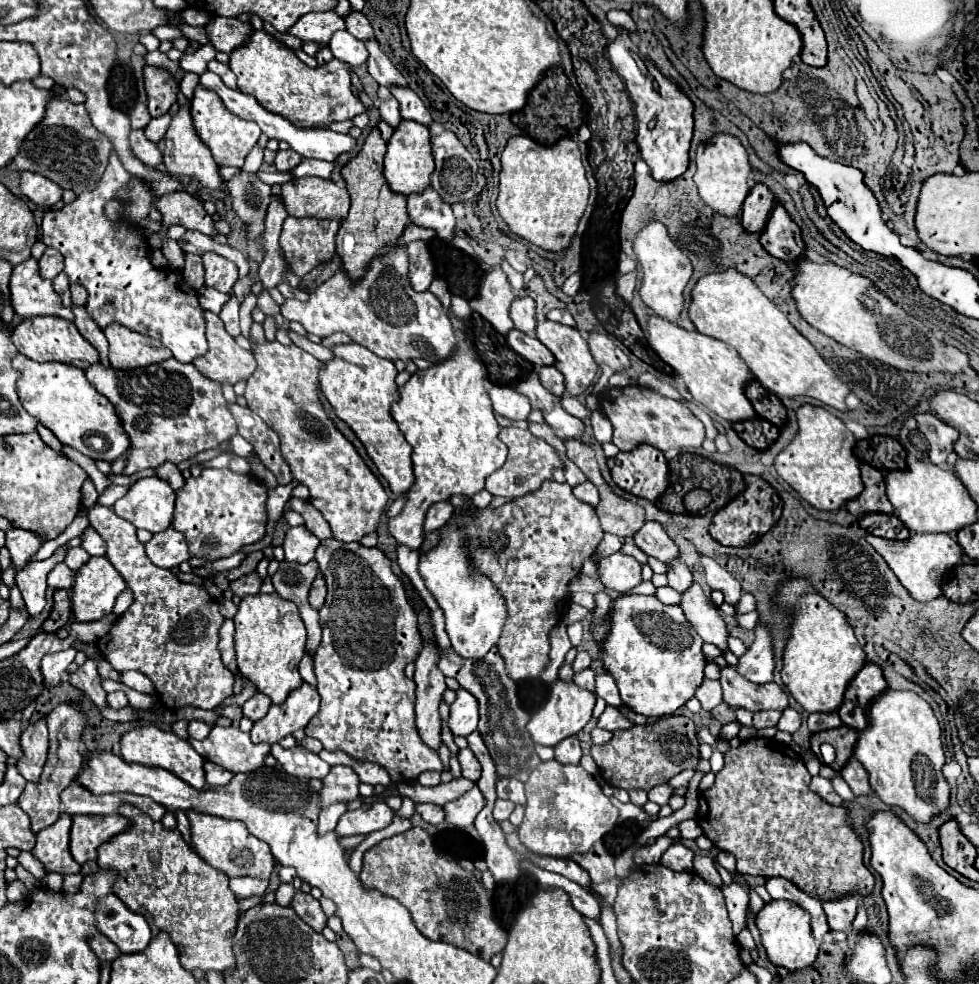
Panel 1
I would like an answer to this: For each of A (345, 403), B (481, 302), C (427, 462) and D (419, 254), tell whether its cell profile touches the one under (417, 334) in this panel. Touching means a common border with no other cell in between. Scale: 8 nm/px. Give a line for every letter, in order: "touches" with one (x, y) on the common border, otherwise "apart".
A: touches (372, 352)
B: apart
C: touches (453, 335)
D: touches (408, 274)

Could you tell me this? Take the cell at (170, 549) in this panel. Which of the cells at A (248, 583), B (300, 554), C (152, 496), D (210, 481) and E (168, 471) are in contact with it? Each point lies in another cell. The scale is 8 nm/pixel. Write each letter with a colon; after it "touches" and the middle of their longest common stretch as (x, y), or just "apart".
A: apart
B: apart
C: touches (161, 531)
D: touches (184, 539)
E: apart

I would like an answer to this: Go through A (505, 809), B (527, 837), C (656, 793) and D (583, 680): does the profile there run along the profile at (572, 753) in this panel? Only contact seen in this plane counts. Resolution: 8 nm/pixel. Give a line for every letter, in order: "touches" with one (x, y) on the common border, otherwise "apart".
A: apart
B: touches (566, 763)
C: apart
D: apart

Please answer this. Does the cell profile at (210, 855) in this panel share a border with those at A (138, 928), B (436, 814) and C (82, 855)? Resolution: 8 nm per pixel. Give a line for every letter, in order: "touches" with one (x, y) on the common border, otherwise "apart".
A: apart
B: apart
C: apart

